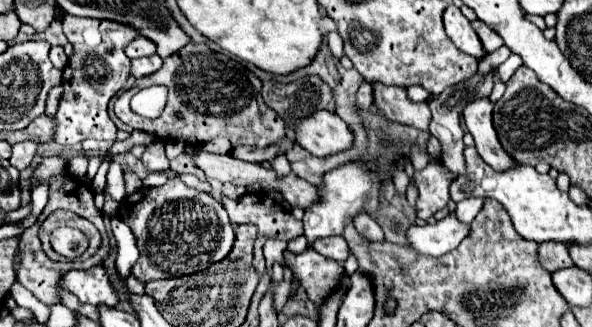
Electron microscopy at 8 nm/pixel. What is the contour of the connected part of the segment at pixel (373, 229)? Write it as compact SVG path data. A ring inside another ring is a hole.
M358 214L354 218L354 226L358 230L358 234L362 234L364 238L368 238L368 242L380 242L384 240L384 234L382 234L382 228L376 224L374 218L370 218L368 214Z

